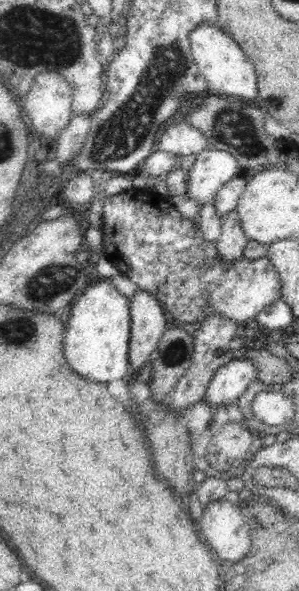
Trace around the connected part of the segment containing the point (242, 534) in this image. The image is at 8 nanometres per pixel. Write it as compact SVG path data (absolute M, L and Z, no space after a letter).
M225 498L212 501L204 507L197 526L201 531L201 537L205 539L205 545L215 552L220 563L227 563L227 561L237 563L249 553L252 541L242 506L236 506Z

